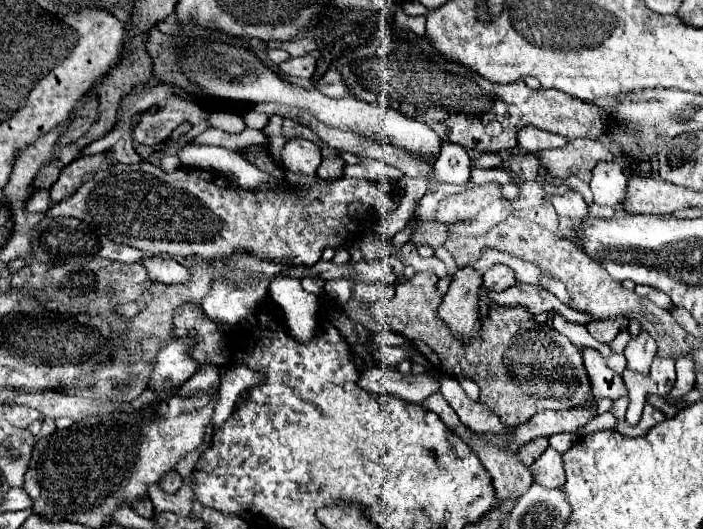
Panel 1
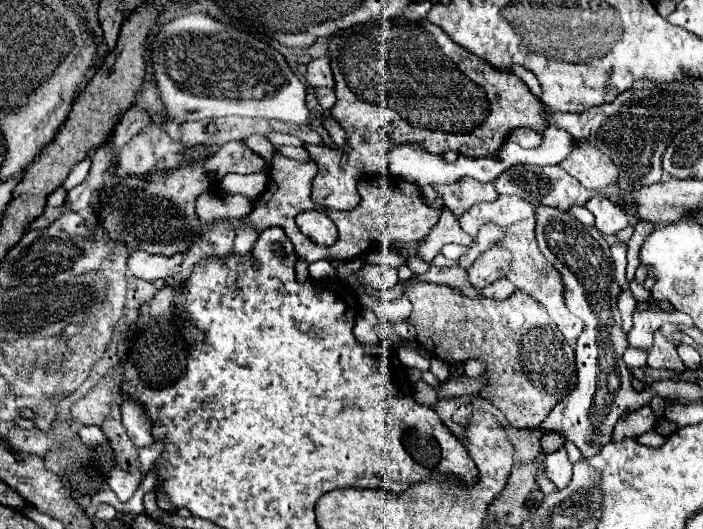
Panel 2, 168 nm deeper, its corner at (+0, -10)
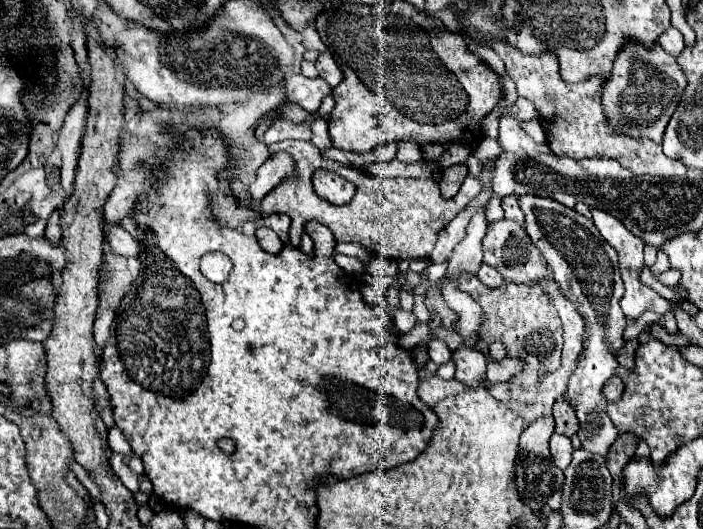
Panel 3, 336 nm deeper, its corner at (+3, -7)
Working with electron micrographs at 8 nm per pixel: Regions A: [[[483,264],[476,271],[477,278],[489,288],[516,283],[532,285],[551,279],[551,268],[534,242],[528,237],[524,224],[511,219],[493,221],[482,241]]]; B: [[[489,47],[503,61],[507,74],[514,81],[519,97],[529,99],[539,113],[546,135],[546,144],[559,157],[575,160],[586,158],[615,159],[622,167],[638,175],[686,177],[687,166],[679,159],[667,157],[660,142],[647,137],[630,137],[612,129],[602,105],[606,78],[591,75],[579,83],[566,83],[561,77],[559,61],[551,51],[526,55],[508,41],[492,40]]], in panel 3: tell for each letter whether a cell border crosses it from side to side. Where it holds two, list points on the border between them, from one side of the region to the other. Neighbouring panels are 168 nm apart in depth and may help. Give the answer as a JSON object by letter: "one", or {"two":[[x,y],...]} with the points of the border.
{"A":{"two":[[483,263],[490,264],[500,274],[505,284]]},"B":"one"}

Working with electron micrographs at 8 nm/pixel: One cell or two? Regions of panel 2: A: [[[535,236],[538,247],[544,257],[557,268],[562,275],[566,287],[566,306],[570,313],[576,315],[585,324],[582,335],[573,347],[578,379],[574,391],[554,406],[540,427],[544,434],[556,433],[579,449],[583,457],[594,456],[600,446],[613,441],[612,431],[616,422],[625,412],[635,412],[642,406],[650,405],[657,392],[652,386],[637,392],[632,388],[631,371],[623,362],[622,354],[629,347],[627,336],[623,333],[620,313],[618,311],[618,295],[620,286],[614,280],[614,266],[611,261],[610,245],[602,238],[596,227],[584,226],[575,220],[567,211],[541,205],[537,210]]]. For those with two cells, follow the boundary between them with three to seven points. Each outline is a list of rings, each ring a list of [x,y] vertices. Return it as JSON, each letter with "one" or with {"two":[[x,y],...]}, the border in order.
{"A":"one"}

